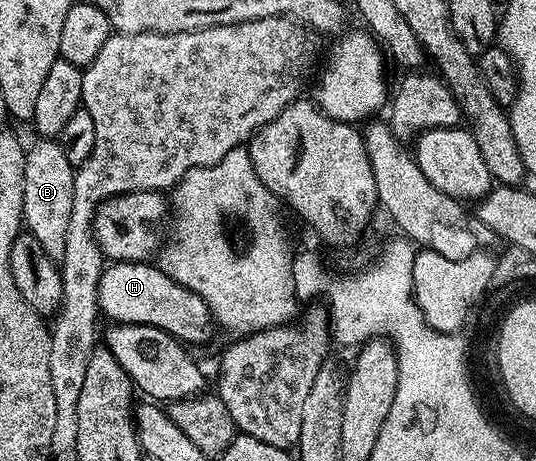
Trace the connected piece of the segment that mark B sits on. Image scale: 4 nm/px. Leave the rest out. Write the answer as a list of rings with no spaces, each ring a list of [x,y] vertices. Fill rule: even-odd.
[[[41,137],[36,140],[34,147],[30,146],[25,152],[25,176],[23,177],[23,213],[24,226],[28,234],[43,245],[45,252],[54,261],[59,261],[67,249],[67,223],[71,221],[71,205],[75,168],[67,161],[60,142],[53,137]]]

